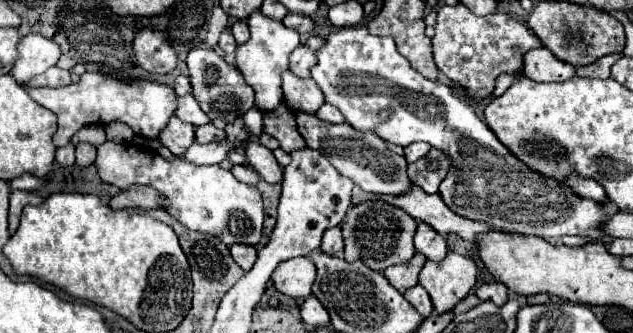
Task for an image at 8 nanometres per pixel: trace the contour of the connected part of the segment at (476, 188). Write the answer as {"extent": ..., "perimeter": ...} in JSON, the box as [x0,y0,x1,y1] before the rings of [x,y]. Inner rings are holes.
{"extent":[311,26,611,242],"perimeter":[[[365,26],[329,32],[325,46],[317,50],[317,64],[311,68],[311,74],[325,102],[339,108],[347,124],[355,130],[377,132],[383,140],[403,148],[413,142],[427,142],[443,150],[451,158],[451,172],[441,182],[439,196],[459,216],[485,220],[485,224],[493,224],[497,230],[515,234],[535,234],[541,238],[573,234],[593,242],[611,242],[611,236],[605,236],[599,226],[609,218],[609,202],[597,204],[595,200],[585,200],[565,182],[529,170],[477,118],[463,96],[413,70],[409,60],[397,52],[393,38],[373,36]],[[369,76],[383,80],[371,80]]]}

